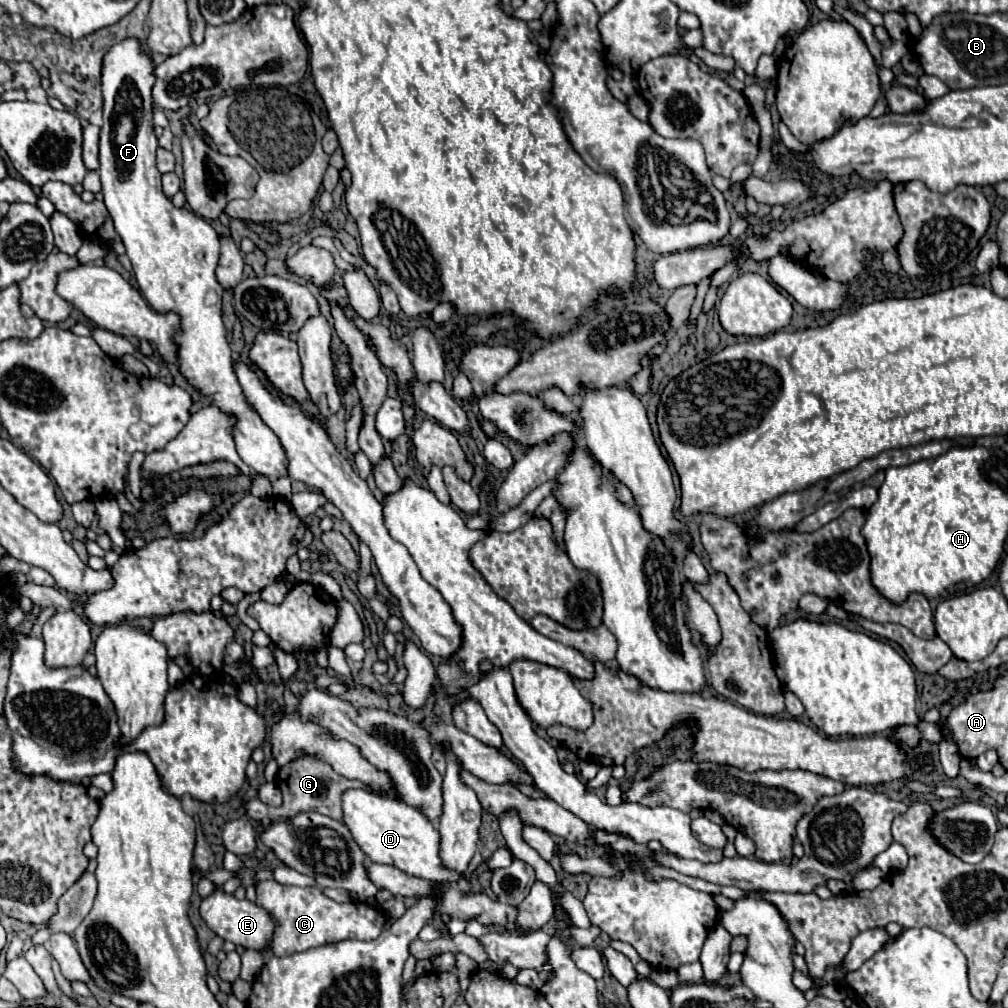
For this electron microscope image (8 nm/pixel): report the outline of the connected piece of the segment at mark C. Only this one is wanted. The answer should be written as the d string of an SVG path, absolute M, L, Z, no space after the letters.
M266 880L256 884L256 904L270 910L276 922L272 952L276 956L288 956L294 952L304 952L308 948L318 948L324 944L334 944L342 940L374 940L380 936L384 928L384 912L374 910L364 902L334 902L324 896L318 886L284 886L274 880Z

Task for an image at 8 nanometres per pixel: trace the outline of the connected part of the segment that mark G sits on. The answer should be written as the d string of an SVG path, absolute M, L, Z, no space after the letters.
M300 756L300 760L292 760L292 764L284 764L278 772L276 786L282 790L284 804L280 808L272 808L272 806L262 804L260 800L252 800L246 806L246 812L252 820L284 822L300 812L320 812L340 822L342 820L342 794L346 790L360 788L360 790L372 792L372 788L368 788L368 784L360 784L360 780L348 780L348 778L338 776L338 772L330 764L324 764L324 760L316 760L316 756Z

